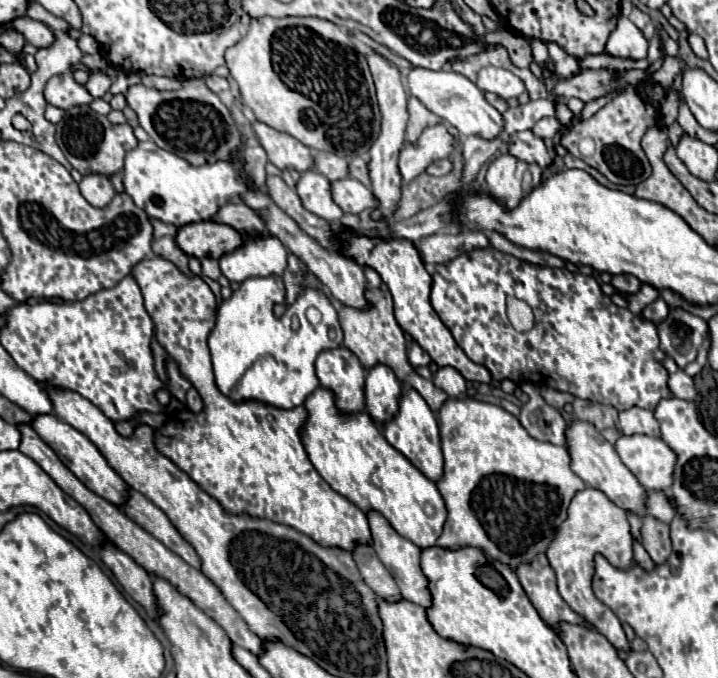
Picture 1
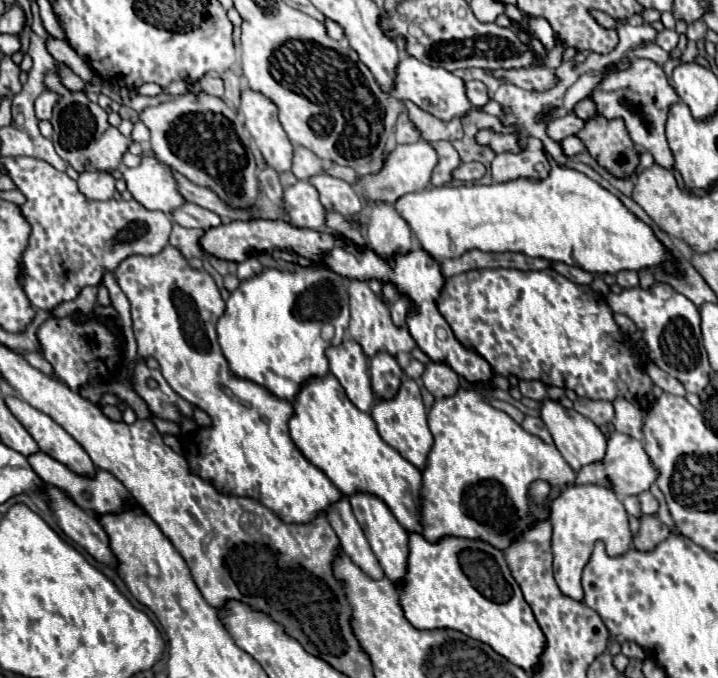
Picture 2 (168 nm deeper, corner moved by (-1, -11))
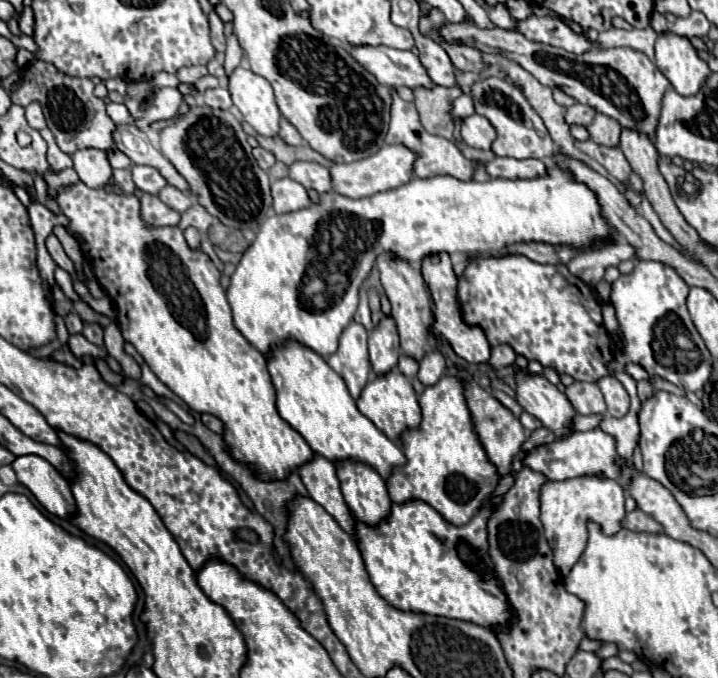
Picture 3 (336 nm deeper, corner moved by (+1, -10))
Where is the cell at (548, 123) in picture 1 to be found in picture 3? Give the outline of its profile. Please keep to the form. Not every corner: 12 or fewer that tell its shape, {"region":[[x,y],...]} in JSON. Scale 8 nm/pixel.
{"region":[[575,103],[565,121],[587,127],[593,121],[593,107]]}

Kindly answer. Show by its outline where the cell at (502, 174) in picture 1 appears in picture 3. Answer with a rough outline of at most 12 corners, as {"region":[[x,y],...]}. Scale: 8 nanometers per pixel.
{"region":[[499,77],[471,85],[493,153],[547,159],[553,141],[525,95]]}

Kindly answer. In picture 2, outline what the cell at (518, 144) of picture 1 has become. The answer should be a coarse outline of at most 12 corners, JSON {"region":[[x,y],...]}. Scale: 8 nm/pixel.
{"region":[[481,130],[477,142],[499,152],[519,152],[519,136]]}

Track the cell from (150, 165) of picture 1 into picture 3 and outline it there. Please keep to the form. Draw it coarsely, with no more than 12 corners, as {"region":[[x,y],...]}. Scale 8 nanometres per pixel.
{"region":[[133,165],[135,185],[157,195],[165,177],[155,167]]}

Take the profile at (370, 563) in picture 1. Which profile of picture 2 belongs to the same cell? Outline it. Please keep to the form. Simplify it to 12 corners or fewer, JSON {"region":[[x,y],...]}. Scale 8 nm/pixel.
{"region":[[349,500],[329,508],[343,552],[371,580],[383,570],[371,552]]}

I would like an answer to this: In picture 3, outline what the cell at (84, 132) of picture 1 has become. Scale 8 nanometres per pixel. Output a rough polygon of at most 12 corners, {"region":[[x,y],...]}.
{"region":[[33,59],[11,101],[37,101],[61,151],[113,147],[91,79]]}

